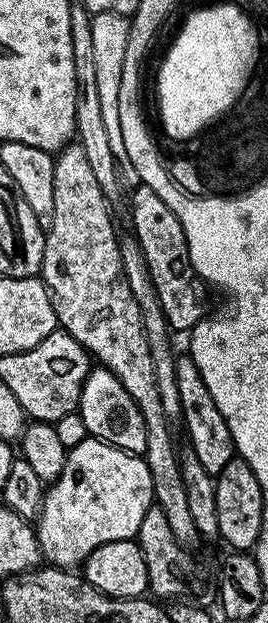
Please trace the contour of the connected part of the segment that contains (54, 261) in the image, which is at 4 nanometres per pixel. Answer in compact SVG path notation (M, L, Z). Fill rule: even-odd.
M78 142L67 145L55 161L54 214L44 237L42 279L52 294L56 323L82 345L89 357L97 356L97 361L122 382L122 390L134 398L134 406L146 422L146 450L142 455L150 470L155 507L166 514L177 542L196 550L202 541L190 515L178 448L172 445L172 426L162 410L142 313L122 266L120 240L108 213L110 202L102 194L90 162L86 162L86 150Z

